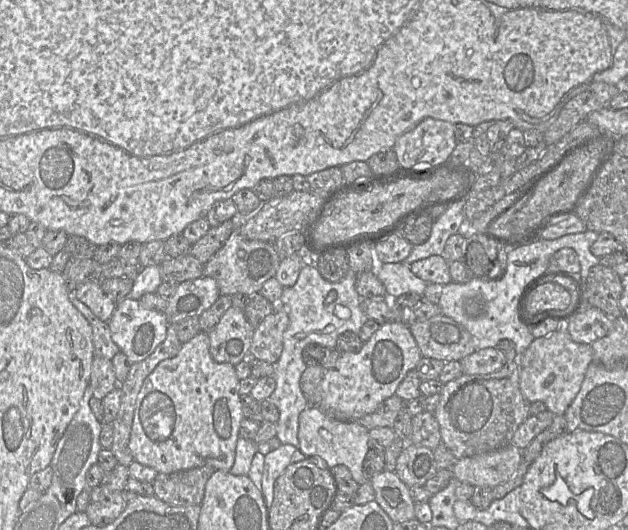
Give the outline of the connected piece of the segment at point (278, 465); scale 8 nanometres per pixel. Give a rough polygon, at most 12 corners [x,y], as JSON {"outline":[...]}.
{"outline":[[282,444],[264,455],[261,492],[268,509],[276,479],[297,448]]}

